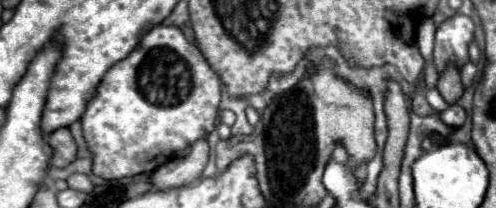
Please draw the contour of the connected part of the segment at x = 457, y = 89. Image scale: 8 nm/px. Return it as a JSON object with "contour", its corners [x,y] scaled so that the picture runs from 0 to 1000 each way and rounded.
{"contour":[[[905,303],[889,351],[885,351],[885,389],[881,389],[881,428],[885,447],[897,466],[897,486],[913,495],[933,457],[933,409],[925,380],[925,322],[917,303]]]}

